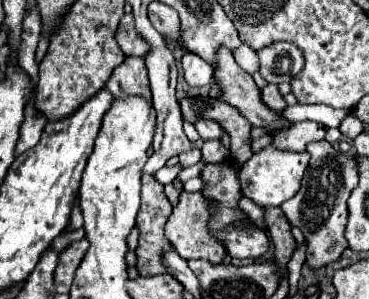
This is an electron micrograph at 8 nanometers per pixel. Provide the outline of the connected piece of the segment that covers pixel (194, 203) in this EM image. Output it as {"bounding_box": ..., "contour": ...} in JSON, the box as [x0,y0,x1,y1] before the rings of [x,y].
{"bounding_box":[165,191,227,263],"contour":[[[201,191],[197,193],[181,193],[179,203],[173,207],[171,217],[165,223],[165,237],[173,245],[173,249],[183,257],[183,259],[205,259],[209,263],[221,263],[223,257],[227,255],[223,245],[209,235],[207,231],[207,199],[203,199]]]}

